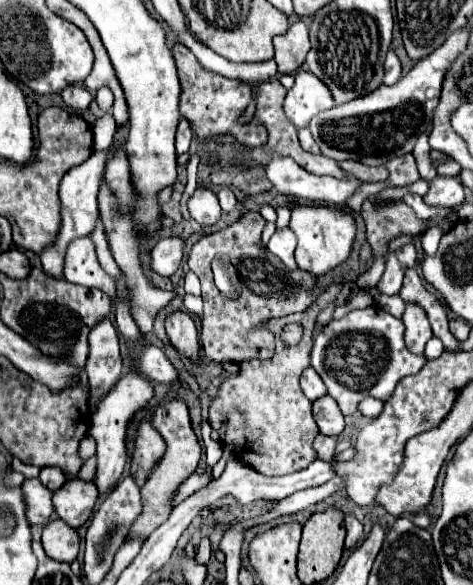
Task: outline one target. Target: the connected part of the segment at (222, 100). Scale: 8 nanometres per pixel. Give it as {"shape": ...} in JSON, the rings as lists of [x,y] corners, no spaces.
{"shape":[[[176,43],[172,47],[174,59],[176,59],[176,67],[178,67],[178,79],[182,85],[182,93],[180,93],[180,113],[190,121],[196,139],[200,139],[198,145],[198,155],[202,155],[202,151],[206,151],[206,143],[220,139],[220,137],[234,137],[234,141],[240,143],[240,147],[262,147],[266,145],[266,129],[264,127],[256,127],[256,125],[242,125],[238,123],[238,117],[246,111],[246,105],[250,103],[250,85],[242,83],[242,81],[230,81],[224,79],[216,73],[210,73],[206,69],[200,67],[200,63],[196,61],[194,53],[190,49],[186,49],[182,43]]]}

